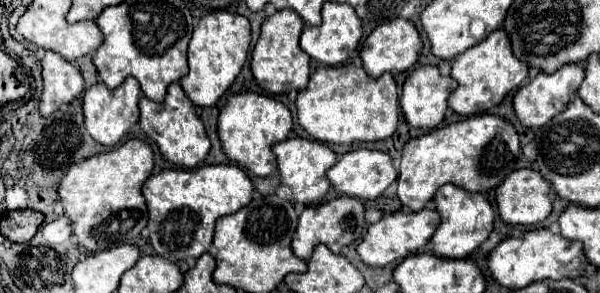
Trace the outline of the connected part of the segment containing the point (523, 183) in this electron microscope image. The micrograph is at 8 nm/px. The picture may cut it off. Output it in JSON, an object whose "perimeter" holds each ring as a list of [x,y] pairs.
{"perimeter":[[[516,169],[496,189],[502,221],[512,225],[536,225],[552,211],[550,183],[534,169]]]}

